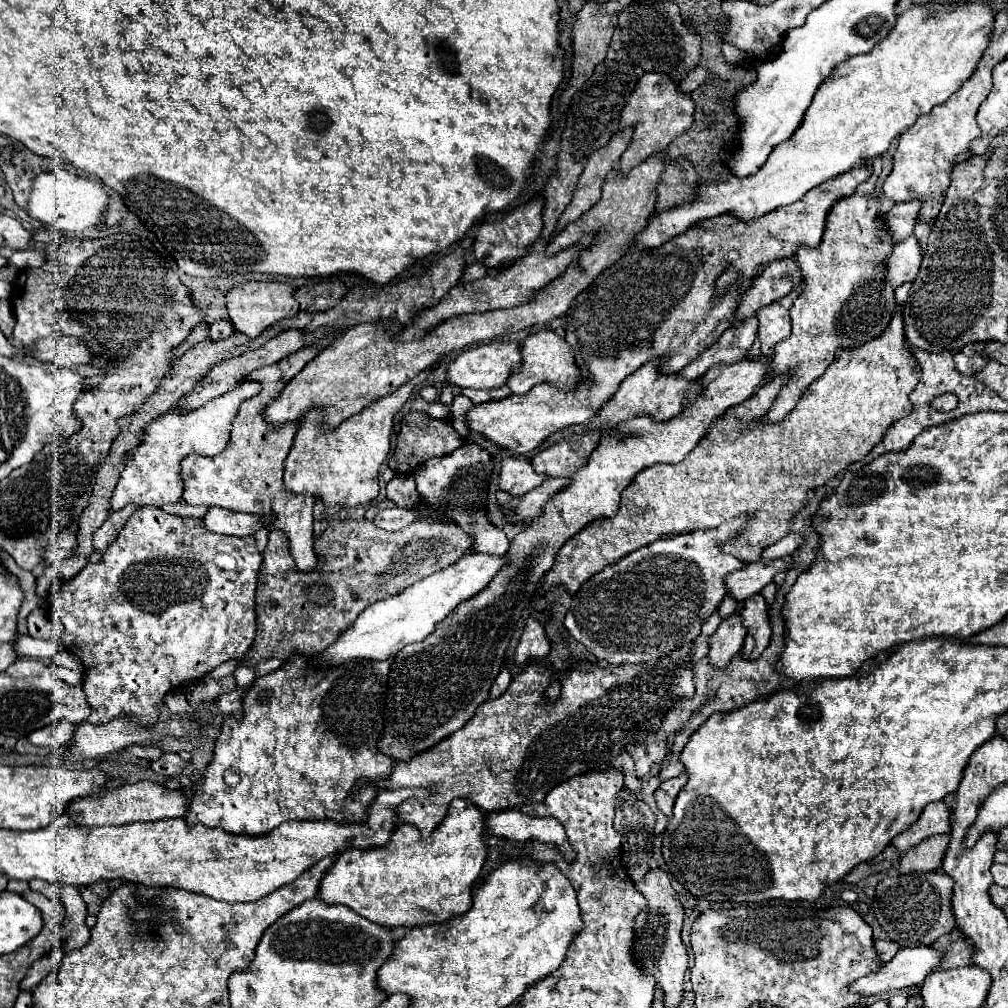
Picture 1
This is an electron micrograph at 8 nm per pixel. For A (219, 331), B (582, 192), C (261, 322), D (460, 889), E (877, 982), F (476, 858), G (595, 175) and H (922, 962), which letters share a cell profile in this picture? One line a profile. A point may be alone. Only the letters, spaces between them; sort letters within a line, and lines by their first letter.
A
B G
C
D F
E H

